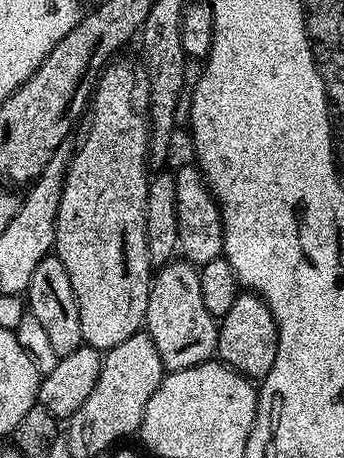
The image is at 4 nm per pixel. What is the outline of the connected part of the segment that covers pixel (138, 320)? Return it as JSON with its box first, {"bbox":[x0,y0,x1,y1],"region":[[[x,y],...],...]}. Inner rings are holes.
{"bbox":[53,61,153,352],"region":[[[112,61],[100,73],[94,87],[93,97],[89,102],[89,117],[86,119],[87,131],[83,134],[79,146],[74,147],[71,155],[71,163],[67,166],[65,184],[61,192],[61,204],[57,208],[55,217],[55,245],[53,254],[59,258],[61,264],[69,274],[69,283],[72,285],[73,296],[76,297],[77,308],[80,309],[81,336],[86,345],[92,346],[95,350],[106,352],[112,350],[121,340],[129,340],[129,336],[140,333],[147,317],[147,305],[149,304],[149,292],[153,285],[153,267],[149,256],[149,244],[145,236],[145,200],[147,199],[147,184],[149,181],[149,155],[147,145],[151,143],[151,132],[149,129],[149,118],[146,113],[135,103],[135,89],[140,89],[141,78],[135,75],[135,70],[127,62]]]}

